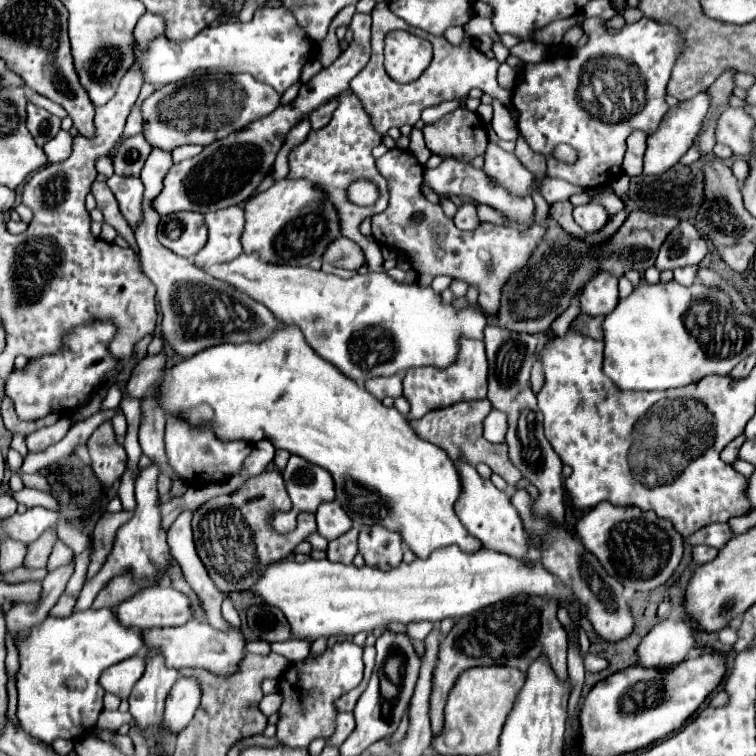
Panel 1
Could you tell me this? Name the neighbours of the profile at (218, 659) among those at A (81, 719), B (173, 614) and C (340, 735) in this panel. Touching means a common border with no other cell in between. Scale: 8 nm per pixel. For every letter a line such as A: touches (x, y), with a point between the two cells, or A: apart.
A: touches (143, 641)
B: touches (179, 625)
C: apart

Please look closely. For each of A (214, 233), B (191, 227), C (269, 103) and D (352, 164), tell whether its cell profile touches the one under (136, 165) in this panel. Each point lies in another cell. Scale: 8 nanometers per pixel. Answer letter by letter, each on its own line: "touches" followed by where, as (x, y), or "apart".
A: apart
B: apart
C: touches (147, 139)
D: apart

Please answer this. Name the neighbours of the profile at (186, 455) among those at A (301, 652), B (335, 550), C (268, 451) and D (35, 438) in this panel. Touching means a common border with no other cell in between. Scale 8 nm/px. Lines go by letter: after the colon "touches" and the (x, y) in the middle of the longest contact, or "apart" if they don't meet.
A: apart
B: apart
C: touches (245, 459)
D: apart

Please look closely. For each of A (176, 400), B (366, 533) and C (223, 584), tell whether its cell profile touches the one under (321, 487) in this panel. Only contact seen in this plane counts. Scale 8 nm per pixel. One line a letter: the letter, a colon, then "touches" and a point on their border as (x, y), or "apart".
A: touches (321, 467)
B: apart
C: touches (286, 489)

